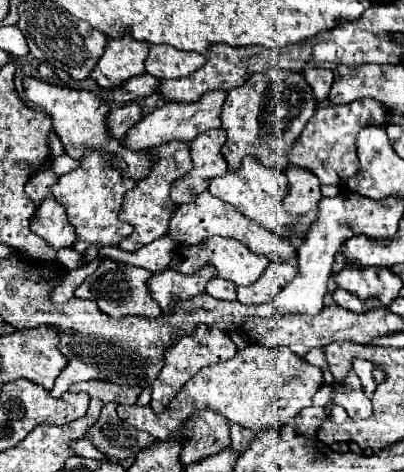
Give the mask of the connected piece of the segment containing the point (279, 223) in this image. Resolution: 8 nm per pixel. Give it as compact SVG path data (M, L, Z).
M245 157L241 163L241 169L227 171L225 175L211 179L211 185L209 185L211 195L223 199L225 203L231 203L235 209L239 209L239 213L243 213L247 219L257 221L261 227L269 229L275 237L289 237L299 223L299 217L293 217L283 209L285 191L289 191L287 177L273 169L263 167L253 157Z

